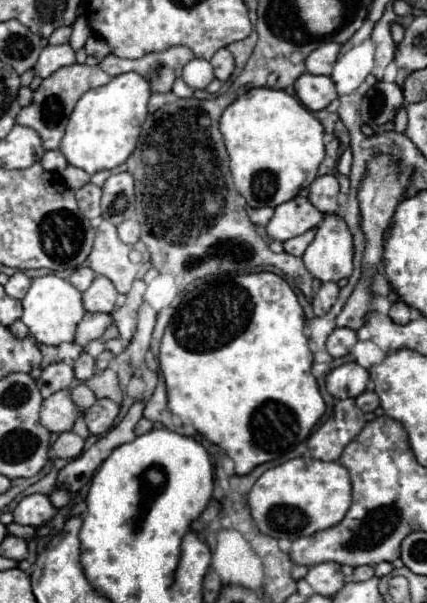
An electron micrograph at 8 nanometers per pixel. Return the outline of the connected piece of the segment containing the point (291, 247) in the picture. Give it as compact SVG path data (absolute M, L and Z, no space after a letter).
M312 227L312 229L306 231L304 235L298 235L298 237L292 237L292 239L288 239L288 241L284 241L284 251L290 253L290 255L302 257L302 253L306 251L306 247L314 241L314 235L316 235L316 227Z

